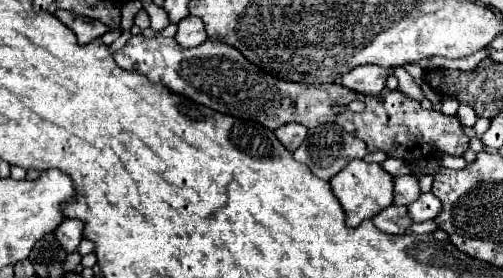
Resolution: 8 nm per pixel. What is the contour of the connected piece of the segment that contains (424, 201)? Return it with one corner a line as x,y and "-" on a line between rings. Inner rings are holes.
420,193
420,197
408,205
408,215
414,223
420,223
420,221
434,219
440,213
440,209
442,203
438,197
434,197
432,193

